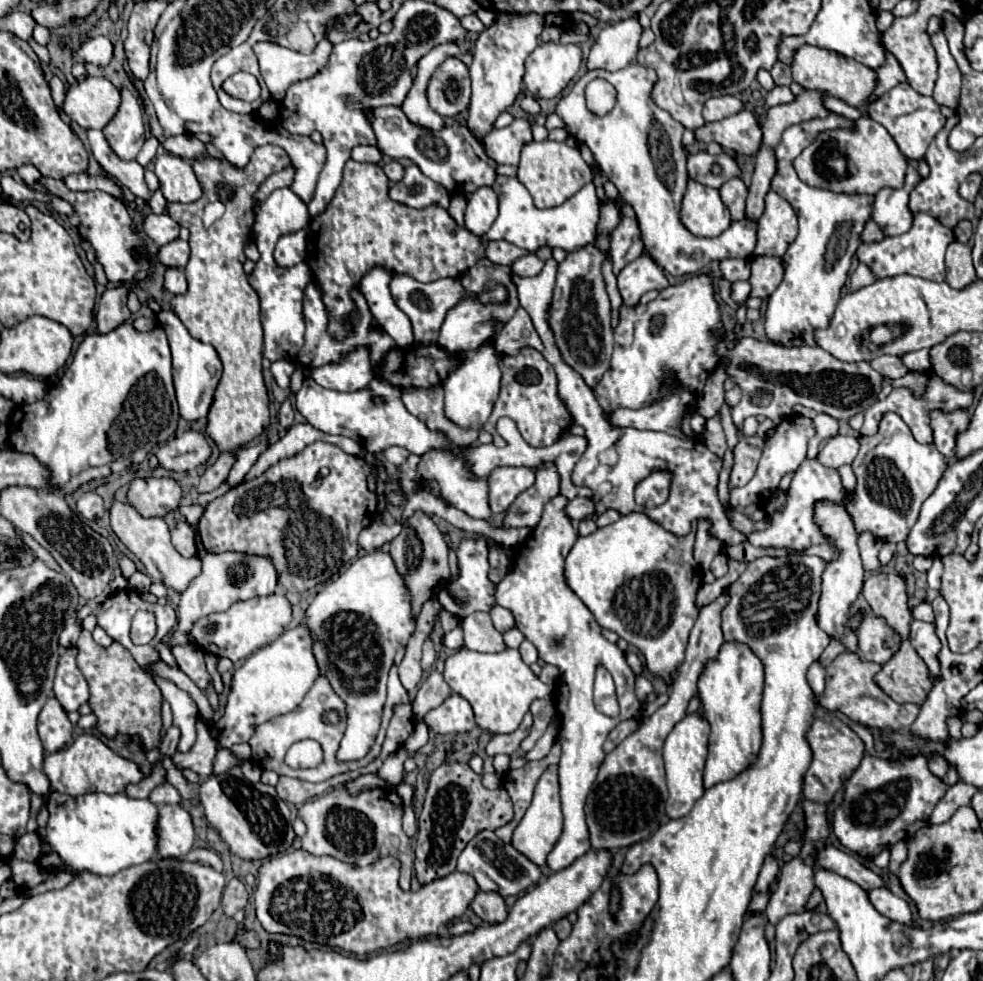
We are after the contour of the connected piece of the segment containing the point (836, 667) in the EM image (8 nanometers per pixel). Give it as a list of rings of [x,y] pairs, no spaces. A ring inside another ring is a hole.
[[[840,653],[828,667],[828,677],[826,677],[826,689],[822,693],[822,697],[818,699],[818,703],[826,709],[838,709],[842,713],[846,713],[852,721],[858,721],[866,727],[878,727],[878,729],[890,729],[890,731],[900,731],[900,729],[908,729],[914,719],[918,717],[920,707],[918,705],[898,705],[896,701],[892,701],[874,681],[874,675],[882,669],[882,665],[872,663],[862,659],[860,653]]]

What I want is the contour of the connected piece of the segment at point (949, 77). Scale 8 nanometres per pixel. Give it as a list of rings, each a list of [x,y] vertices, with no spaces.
[[[942,31],[934,33],[930,37],[930,41],[932,41],[932,45],[936,49],[936,55],[938,55],[938,81],[936,81],[932,97],[938,105],[946,105],[950,109],[956,109],[958,99],[960,99],[962,75],[958,71],[958,65],[954,63],[954,57],[950,55],[944,33]]]

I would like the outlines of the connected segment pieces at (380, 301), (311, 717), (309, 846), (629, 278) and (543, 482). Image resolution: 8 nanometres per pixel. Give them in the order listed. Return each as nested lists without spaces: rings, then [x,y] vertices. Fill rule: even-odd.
[[[376,267],[362,277],[360,291],[364,293],[368,307],[376,317],[378,325],[396,341],[398,347],[406,349],[414,343],[410,319],[396,307],[388,283],[390,283],[390,273]]]
[[[392,667],[390,669],[390,679],[388,679],[388,699],[386,699],[386,705],[384,705],[382,727],[380,727],[380,733],[378,733],[378,739],[376,739],[374,747],[370,749],[370,753],[362,761],[338,763],[336,761],[336,751],[338,751],[338,743],[342,739],[342,733],[346,729],[346,711],[344,711],[342,699],[338,699],[338,695],[334,695],[330,683],[326,683],[326,679],[318,677],[316,683],[312,685],[312,689],[306,693],[304,701],[294,711],[290,711],[286,715],[280,715],[280,717],[274,717],[274,719],[262,723],[260,727],[256,727],[256,733],[248,741],[250,747],[252,747],[252,761],[258,763],[262,769],[276,771],[278,775],[286,775],[286,777],[294,777],[294,779],[310,781],[310,783],[322,783],[322,781],[326,781],[326,779],[330,779],[334,775],[340,775],[340,773],[346,773],[346,771],[352,771],[352,769],[366,767],[368,763],[374,761],[374,757],[380,755],[380,749],[382,749],[382,743],[384,743],[384,737],[386,737],[388,723],[390,723],[390,719],[394,715],[394,707],[396,705],[402,705],[402,703],[410,703],[410,697],[406,693],[406,689],[402,687],[400,679],[398,679],[398,669]],[[302,739],[314,739],[314,741],[318,741],[322,745],[322,749],[324,749],[324,761],[322,761],[320,767],[316,767],[316,769],[290,769],[284,763],[284,755],[290,749],[290,745],[296,743],[296,741],[302,741]]]
[[[346,787],[332,789],[326,795],[320,795],[298,809],[298,815],[306,823],[308,831],[302,837],[302,849],[312,855],[334,855],[344,863],[366,865],[372,863],[378,855],[394,855],[402,863],[400,887],[410,889],[414,873],[414,851],[410,837],[402,831],[402,799],[392,789],[364,789],[358,795],[348,793]]]
[[[640,255],[636,261],[628,263],[618,275],[618,289],[624,305],[638,305],[640,297],[652,289],[662,291],[668,285],[664,271],[654,263],[650,255]]]
[[[540,467],[530,491],[518,495],[506,513],[504,527],[536,527],[546,503],[558,495],[558,473],[554,467]]]

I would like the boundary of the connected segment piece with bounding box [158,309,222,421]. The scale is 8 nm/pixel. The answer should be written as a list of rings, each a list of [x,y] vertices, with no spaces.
[[[162,309],[158,313],[158,321],[166,331],[172,349],[172,375],[174,375],[180,417],[186,421],[196,421],[200,417],[206,417],[214,401],[214,391],[222,377],[222,361],[210,343],[202,343],[200,339],[188,333],[184,323],[178,319],[178,315],[172,309]]]

